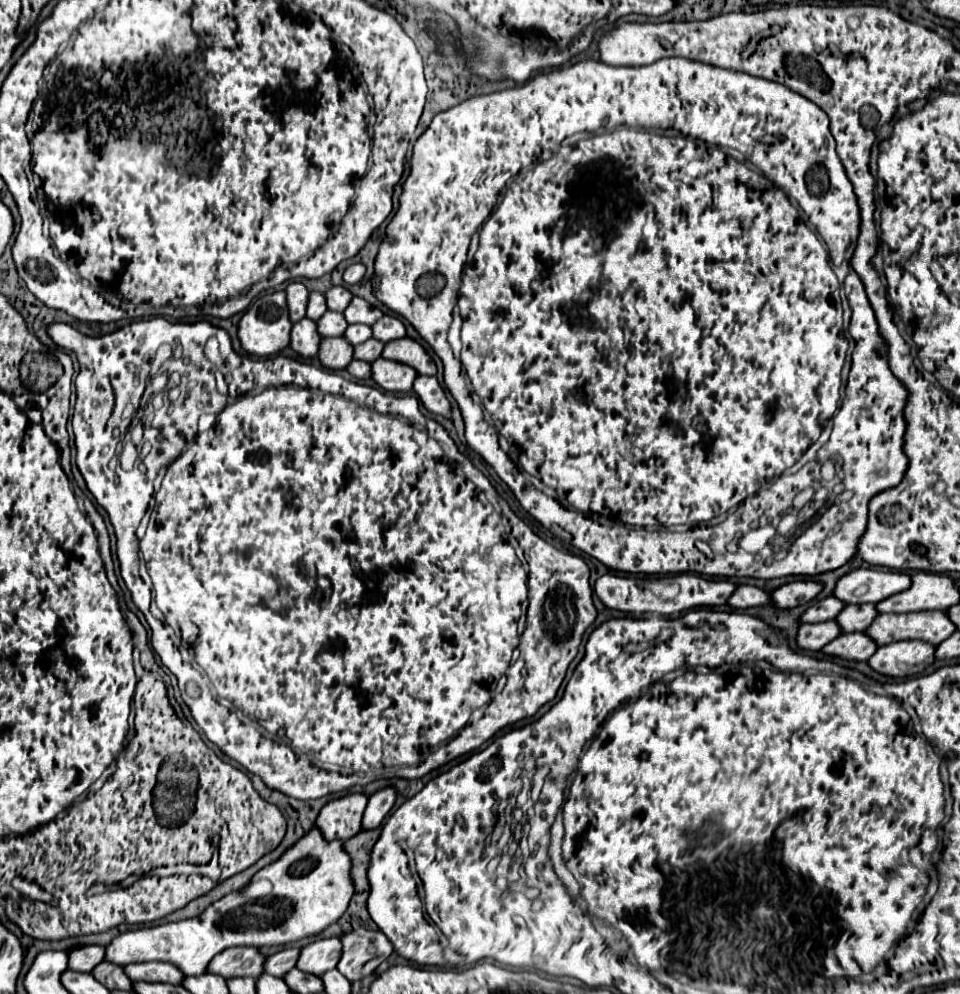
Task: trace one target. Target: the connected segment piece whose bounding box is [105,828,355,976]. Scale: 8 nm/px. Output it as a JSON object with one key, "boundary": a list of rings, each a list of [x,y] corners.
{"boundary":[[[319,828],[307,832],[287,854],[277,862],[261,868],[255,878],[267,878],[273,884],[269,900],[253,900],[239,892],[227,894],[213,902],[201,916],[165,922],[153,928],[131,930],[113,938],[105,948],[105,960],[117,966],[135,962],[171,962],[185,976],[199,976],[207,972],[211,958],[235,946],[281,946],[297,942],[307,936],[321,934],[327,926],[335,924],[347,910],[355,892],[351,878],[351,856],[343,848],[343,840],[327,842]]]}

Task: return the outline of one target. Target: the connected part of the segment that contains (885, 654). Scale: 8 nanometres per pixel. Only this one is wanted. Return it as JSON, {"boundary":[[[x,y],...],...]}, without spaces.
{"boundary":[[[899,640],[877,648],[869,666],[885,676],[903,678],[921,674],[935,662],[935,646],[923,640]]]}

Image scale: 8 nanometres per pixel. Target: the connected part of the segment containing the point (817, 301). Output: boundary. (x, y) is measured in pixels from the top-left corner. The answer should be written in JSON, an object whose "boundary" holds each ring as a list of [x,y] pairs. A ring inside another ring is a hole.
{"boundary":[[[663,58],[663,60],[659,60],[659,62],[653,62],[653,64],[649,64],[649,66],[639,66],[639,68],[617,68],[617,66],[607,66],[607,64],[605,64],[605,62],[597,62],[597,60],[585,60],[585,62],[577,62],[577,64],[573,64],[573,66],[565,66],[565,68],[561,68],[561,70],[553,70],[553,72],[547,72],[547,74],[541,74],[541,76],[535,76],[535,78],[531,78],[531,80],[529,80],[529,82],[525,82],[525,84],[523,84],[523,86],[515,86],[515,88],[507,88],[507,90],[499,90],[499,92],[493,92],[493,94],[487,94],[487,96],[475,96],[475,98],[469,98],[469,100],[465,100],[465,102],[461,102],[461,104],[457,104],[457,106],[453,106],[453,108],[449,108],[449,110],[445,110],[445,112],[441,112],[441,114],[437,114],[437,116],[435,116],[435,118],[433,118],[433,122],[431,122],[431,126],[429,126],[429,128],[427,128],[427,130],[425,130],[425,132],[423,132],[423,134],[421,134],[421,136],[419,136],[419,140],[417,140],[417,144],[415,144],[415,148],[413,148],[413,158],[411,158],[411,174],[409,174],[409,178],[407,178],[407,180],[405,180],[405,184],[403,184],[403,194],[401,194],[401,200],[399,200],[399,210],[397,210],[397,214],[395,214],[395,216],[393,216],[393,218],[391,218],[391,222],[389,222],[389,224],[387,224],[387,230],[385,230],[385,240],[383,240],[383,242],[381,242],[381,246],[379,246],[379,254],[377,254],[377,258],[375,258],[375,274],[379,274],[379,276],[381,276],[381,282],[379,282],[379,286],[377,286],[377,290],[375,290],[375,296],[377,296],[377,298],[379,298],[379,300],[381,300],[381,302],[383,302],[383,304],[385,304],[385,306],[387,306],[387,308],[391,308],[391,310],[393,310],[393,312],[397,312],[397,314],[401,314],[401,316],[403,316],[403,318],[407,318],[407,320],[409,320],[409,322],[411,322],[411,324],[413,324],[413,328],[415,328],[415,330],[417,330],[417,332],[419,332],[419,334],[421,334],[421,338],[423,338],[423,340],[427,340],[427,344],[429,344],[429,346],[431,346],[431,348],[433,348],[433,350],[435,350],[435,354],[437,354],[437,356],[439,356],[439,358],[441,358],[441,360],[443,360],[443,368],[445,368],[445,386],[447,386],[447,388],[449,388],[449,392],[451,392],[451,394],[453,394],[453,398],[455,398],[455,400],[457,400],[457,404],[459,404],[459,408],[461,408],[461,414],[463,414],[463,420],[465,420],[465,440],[467,440],[467,444],[469,444],[469,446],[471,446],[471,448],[473,448],[473,450],[475,450],[475,452],[479,452],[479,454],[481,454],[481,456],[483,456],[483,458],[485,458],[485,460],[487,460],[487,462],[489,462],[489,464],[491,464],[491,466],[493,466],[493,470],[495,470],[495,472],[497,472],[497,476],[499,476],[499,478],[501,478],[501,480],[503,480],[503,482],[505,482],[505,484],[507,484],[507,486],[509,486],[509,488],[511,488],[511,492],[513,492],[513,494],[515,494],[515,498],[517,498],[517,500],[519,500],[519,504],[521,504],[521,506],[523,506],[523,508],[525,508],[525,510],[527,510],[527,512],[529,512],[529,514],[531,514],[531,516],[533,516],[533,518],[535,518],[535,520],[537,520],[537,522],[541,522],[541,524],[543,524],[543,526],[545,526],[545,528],[549,528],[549,530],[551,530],[551,528],[553,528],[553,526],[555,526],[555,524],[557,524],[557,526],[561,526],[561,528],[563,528],[563,530],[565,530],[565,532],[569,532],[569,534],[571,534],[571,544],[573,544],[573,546],[577,546],[577,548],[579,548],[579,550],[583,550],[583,552],[585,552],[585,554],[589,554],[589,556],[593,556],[593,558],[597,558],[597,560],[599,560],[599,562],[603,562],[603,564],[605,564],[605,566],[607,566],[607,568],[611,568],[611,570],[621,570],[621,572],[633,572],[633,574],[679,574],[679,572],[699,572],[699,574],[711,574],[711,576],[749,576],[749,578],[781,578],[781,576],[815,576],[815,574],[821,574],[821,572],[827,572],[827,570],[835,570],[835,568],[839,568],[839,566],[843,566],[843,564],[845,564],[845,562],[847,562],[847,560],[849,560],[849,558],[851,558],[851,556],[853,556],[853,554],[855,554],[855,542],[857,542],[857,540],[859,540],[859,534],[863,534],[863,526],[865,526],[865,522],[867,522],[867,502],[869,502],[869,498],[873,498],[873,496],[875,496],[875,494],[879,494],[879,490],[887,490],[887,488],[891,488],[891,486],[895,486],[895,484],[899,484],[899,482],[901,482],[901,478],[903,478],[903,470],[905,470],[905,468],[907,468],[907,456],[905,456],[905,454],[903,454],[903,448],[901,448],[901,446],[903,446],[903,434],[905,434],[905,422],[903,422],[903,414],[901,414],[901,408],[899,408],[899,410],[891,410],[891,408],[889,408],[889,406],[905,406],[905,400],[907,400],[907,390],[905,390],[905,388],[903,388],[903,384],[901,384],[901,382],[899,382],[899,380],[895,380],[895,378],[893,378],[893,374],[891,374],[891,370],[889,370],[889,364],[887,364],[887,360],[885,360],[885,346],[883,346],[883,340],[881,340],[881,338],[879,338],[879,332],[877,332],[877,320],[875,320],[875,314],[873,314],[873,308],[871,308],[871,306],[869,306],[869,300],[867,300],[867,296],[865,296],[865,290],[863,290],[863,282],[861,282],[861,280],[859,280],[859,276],[857,276],[857,274],[855,274],[855,272],[853,272],[853,270],[849,270],[849,272],[847,272],[847,276],[845,276],[845,280],[843,280],[843,286],[845,286],[845,296],[847,296],[847,300],[849,300],[849,308],[851,308],[851,324],[849,324],[849,334],[851,334],[851,336],[853,336],[853,340],[855,340],[855,352],[853,352],[853,354],[851,354],[851,370],[849,370],[849,378],[847,378],[847,388],[845,388],[845,398],[843,398],[843,400],[841,400],[841,408],[839,408],[839,412],[837,412],[837,414],[835,414],[835,413],[836,413],[836,411],[837,411],[837,402],[839,402],[839,393],[840,393],[840,389],[841,389],[841,387],[842,387],[842,384],[843,384],[843,381],[842,381],[842,378],[841,378],[841,368],[843,368],[843,360],[845,360],[845,352],[847,352],[847,348],[849,348],[849,342],[847,342],[847,338],[843,338],[843,310],[841,310],[841,298],[839,298],[839,280],[837,280],[837,276],[835,276],[835,274],[833,274],[833,270],[831,270],[831,266],[829,266],[829,262],[827,262],[827,252],[825,252],[825,246],[823,246],[823,244],[821,244],[821,240],[819,240],[819,236],[817,236],[817,232],[815,232],[815,230],[813,230],[813,228],[811,228],[811,226],[809,226],[809,224],[807,224],[807,222],[803,222],[803,220],[801,220],[801,218],[799,218],[799,210],[797,210],[797,208],[795,208],[795,206],[793,206],[793,204],[791,204],[791,200],[795,200],[795,202],[797,202],[797,204],[799,204],[799,208],[801,208],[801,210],[803,210],[803,212],[805,212],[805,214],[807,214],[807,218],[809,218],[809,222],[811,222],[811,224],[813,224],[813,226],[815,226],[815,228],[817,228],[817,232],[819,232],[819,234],[821,234],[821,238],[823,238],[823,242],[825,242],[825,244],[827,244],[827,248],[829,248],[829,256],[831,256],[831,260],[833,260],[833,264],[835,264],[835,266],[841,266],[841,264],[845,264],[845,262],[849,262],[849,260],[851,260],[851,256],[853,256],[853,250],[855,250],[855,238],[857,238],[857,234],[859,234],[859,206],[857,206],[857,198],[855,198],[855,194],[853,194],[853,186],[851,186],[851,182],[849,182],[849,178],[847,178],[847,176],[845,176],[845,170],[843,170],[843,164],[841,164],[841,160],[839,160],[839,156],[837,156],[837,152],[835,152],[835,140],[833,140],[833,136],[831,136],[831,132],[829,132],[829,116],[827,116],[827,114],[825,114],[825,112],[823,112],[823,110],[821,110],[821,108],[819,108],[819,106],[817,106],[817,104],[813,104],[813,102],[811,102],[811,100],[807,100],[807,98],[805,98],[805,96],[801,96],[801,94],[797,94],[797,92],[793,92],[793,90],[789,90],[789,88],[785,88],[785,86],[783,86],[783,84],[775,84],[775,82],[769,82],[769,80],[761,80],[761,78],[755,78],[755,76],[749,76],[749,74],[743,74],[743,72],[733,72],[733,70],[723,70],[723,68],[715,68],[715,66],[707,66],[707,64],[701,64],[701,62],[691,62],[691,60],[683,60],[683,58]],[[543,150],[551,150],[551,158],[549,158],[549,160],[541,160],[541,162],[535,162],[535,160],[537,160],[537,158],[539,158],[539,156],[541,156],[541,152],[543,152]],[[727,150],[739,150],[739,152],[741,152],[741,154],[745,154],[745,162],[737,162],[737,160],[735,160],[735,158],[733,158],[733,156],[731,156],[731,154],[727,154]],[[507,184],[509,184],[509,190],[507,190],[507,192],[505,192],[505,194],[503,194],[503,200],[501,200],[501,204],[497,204],[497,198],[499,198],[499,194],[501,194],[501,192],[503,192],[503,190],[505,190],[505,186],[507,186]],[[575,184],[577,184],[577,186],[579,186],[579,184],[581,184],[581,194],[573,194],[573,204],[563,204],[563,202],[569,202],[569,190],[573,190],[573,188],[575,188]],[[555,206],[557,206],[557,218],[555,218],[555,220],[547,220],[547,218],[543,218],[543,214],[545,214],[545,216],[547,216],[547,214],[549,214],[549,216],[551,216],[551,212],[553,212],[553,208],[555,208]],[[479,226],[481,226],[481,232],[479,232],[479,236],[481,236],[481,242],[479,242],[479,250],[477,250],[477,252],[475,252],[475,258],[473,258],[473,262],[471,262],[471,264],[469,264],[469,266],[467,266],[467,270],[465,270],[465,276],[463,276],[463,284],[461,284],[461,272],[463,272],[463,266],[465,266],[465,262],[467,262],[467,246],[469,246],[469,238],[471,238],[471,234],[473,234],[473,230],[477,230],[477,228],[479,228]],[[458,296],[459,296],[459,310],[461,310],[461,318],[463,318],[463,328],[461,328],[461,340],[463,340],[463,350],[461,350],[461,362],[463,362],[463,366],[461,366],[461,362],[459,362],[459,360],[457,360],[457,358],[455,358],[455,356],[453,356],[453,350],[451,350],[451,346],[449,346],[449,342],[447,342],[447,334],[449,334],[449,326],[451,326],[451,322],[453,322],[453,318],[451,318],[451,314],[453,314],[453,308],[455,308],[455,306],[457,306],[457,303],[458,303]],[[467,378],[469,378],[469,380],[471,380],[471,384],[473,384],[473,390],[475,390],[475,394],[477,394],[477,396],[479,396],[479,398],[481,398],[481,404],[483,404],[483,408],[485,408],[485,410],[487,410],[487,412],[489,412],[489,414],[491,414],[491,418],[493,418],[493,422],[495,422],[495,428],[497,428],[497,430],[499,430],[499,432],[501,432],[501,434],[503,434],[503,436],[505,436],[505,438],[507,438],[507,440],[509,440],[509,444],[511,444],[511,450],[513,450],[513,454],[515,454],[515,456],[517,456],[517,458],[519,458],[519,462],[521,462],[521,468],[523,468],[523,470],[525,470],[525,472],[527,472],[527,474],[531,474],[531,476],[535,476],[535,478],[539,478],[539,480],[541,480],[541,482],[543,482],[543,484],[545,484],[545,486],[549,486],[549,488],[553,488],[553,490],[555,490],[555,492],[557,492],[557,496],[555,496],[555,498],[553,498],[553,496],[549,496],[549,494],[545,494],[545,492],[543,492],[543,490],[539,490],[539,488],[535,488],[535,486],[533,486],[533,484],[531,484],[531,482],[529,482],[529,480],[527,480],[527,478],[525,478],[525,476],[523,476],[523,472],[519,472],[519,466],[517,466],[517,464],[515,464],[515,462],[513,462],[513,460],[511,460],[511,458],[509,458],[509,454],[505,454],[505,452],[503,452],[503,450],[501,450],[501,446],[499,446],[499,440],[497,440],[497,430],[495,430],[495,428],[493,428],[493,426],[489,426],[489,424],[487,424],[487,422],[485,422],[485,416],[483,416],[483,410],[481,410],[481,406],[479,406],[479,404],[475,404],[475,402],[473,402],[473,398],[471,398],[471,392],[469,392],[469,390],[467,390]],[[830,435],[831,435],[831,452],[841,452],[841,458],[843,458],[843,468],[844,468],[844,469],[845,469],[845,471],[846,471],[846,472],[847,472],[847,478],[845,478],[845,479],[844,479],[844,484],[845,484],[845,486],[849,486],[849,488],[851,488],[851,490],[855,490],[855,494],[853,494],[853,496],[851,496],[851,500],[847,500],[847,502],[839,502],[839,504],[835,504],[835,506],[831,506],[831,508],[829,508],[829,510],[827,510],[827,512],[825,512],[825,514],[823,514],[823,516],[821,516],[821,518],[819,518],[819,520],[817,520],[817,522],[815,522],[815,524],[811,524],[811,526],[809,526],[809,528],[807,528],[807,530],[805,530],[805,532],[803,532],[803,534],[801,534],[801,536],[799,536],[799,538],[797,538],[797,540],[795,540],[795,542],[793,542],[793,544],[791,544],[791,548],[789,548],[789,552],[787,552],[787,556],[785,556],[785,558],[783,558],[783,560],[781,560],[781,562],[773,562],[773,564],[769,564],[769,566],[767,566],[767,564],[763,564],[763,562],[757,562],[757,560],[755,560],[755,558],[753,558],[753,556],[751,556],[751,554],[749,554],[749,552],[746,552],[746,551],[744,551],[744,550],[742,550],[742,549],[738,549],[738,551],[737,551],[737,552],[729,552],[729,550],[727,550],[727,548],[725,548],[725,544],[717,544],[717,542],[715,542],[715,540],[717,540],[717,536],[715,536],[715,538],[713,538],[713,534],[711,534],[711,536],[707,536],[707,538],[705,538],[705,530],[701,530],[701,532],[703,532],[703,534],[701,534],[701,536],[703,536],[703,540],[705,540],[705,542],[707,542],[707,544],[711,544],[711,546],[713,546],[713,548],[715,548],[715,552],[713,552],[713,558],[707,558],[707,556],[705,556],[705,554],[701,554],[701,552],[699,552],[699,550],[697,550],[697,548],[695,548],[695,544],[693,544],[693,538],[691,538],[691,532],[686,532],[686,531],[689,531],[689,530],[691,530],[691,524],[695,524],[695,522],[707,522],[707,520],[711,520],[711,518],[713,518],[713,516],[719,516],[719,514],[723,514],[723,512],[727,512],[727,510],[729,510],[729,508],[731,508],[731,506],[735,506],[735,504],[739,504],[739,502],[743,502],[743,500],[745,500],[745,498],[747,498],[747,496],[752,496],[752,495],[754,495],[754,494],[755,494],[755,492],[757,492],[757,490],[761,490],[761,489],[763,489],[763,488],[765,488],[765,487],[767,487],[767,486],[769,486],[769,484],[772,484],[772,482],[773,482],[773,481],[774,481],[774,480],[775,480],[775,479],[776,479],[776,478],[778,478],[778,477],[779,477],[779,474],[781,474],[781,472],[786,472],[786,473],[787,473],[787,475],[789,475],[789,474],[790,474],[790,475],[791,475],[791,474],[794,474],[794,473],[796,473],[796,472],[798,472],[798,471],[799,471],[799,470],[800,470],[800,469],[801,469],[801,468],[802,468],[802,467],[803,467],[803,466],[804,466],[804,465],[805,465],[805,464],[806,464],[806,463],[808,463],[808,462],[809,462],[809,461],[811,461],[811,460],[814,460],[814,459],[815,459],[815,458],[816,458],[816,454],[817,454],[817,451],[818,451],[818,450],[819,450],[819,449],[820,449],[820,448],[821,448],[821,447],[822,447],[822,446],[823,446],[823,445],[825,445],[825,444],[826,444],[826,443],[827,443],[827,441],[828,441],[828,440],[829,440],[829,438],[830,438]]]}

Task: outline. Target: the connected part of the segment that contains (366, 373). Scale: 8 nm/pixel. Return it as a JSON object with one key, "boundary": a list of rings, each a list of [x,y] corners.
{"boundary":[[[353,360],[347,366],[347,372],[353,378],[357,378],[357,380],[369,380],[371,378],[371,364],[369,362],[363,362],[363,360]]]}

